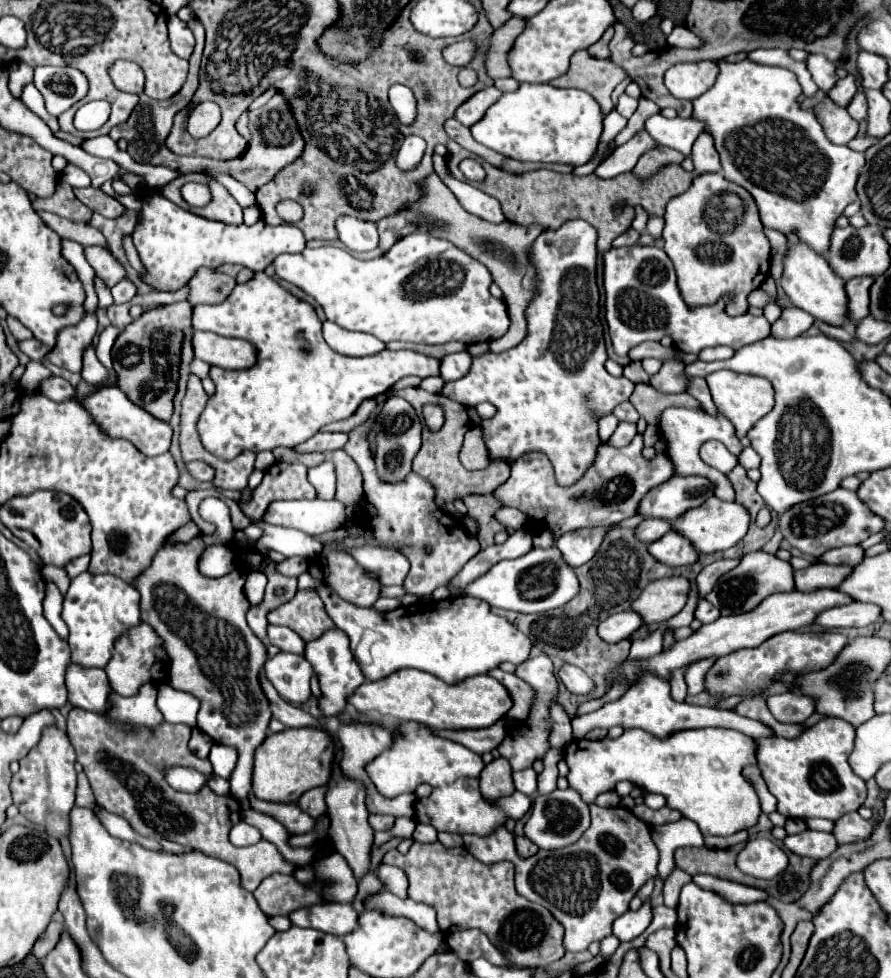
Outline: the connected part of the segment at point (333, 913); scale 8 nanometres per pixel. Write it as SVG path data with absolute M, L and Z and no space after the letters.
M318 903L292 911L290 921L298 927L310 927L332 935L346 935L354 929L358 921L356 907L338 903Z

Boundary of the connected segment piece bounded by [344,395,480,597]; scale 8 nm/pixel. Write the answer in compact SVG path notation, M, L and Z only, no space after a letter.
M380 395L378 407L370 415L370 419L366 423L362 423L360 427L356 427L354 431L350 431L350 439L344 447L344 451L358 463L358 467L364 475L366 499L370 503L374 503L374 507L378 509L378 519L372 519L372 521L362 519L362 525L366 525L364 535L348 539L348 541L344 541L344 545L348 545L348 547L364 545L364 543L372 543L372 539L376 545L380 545L380 543L398 545L402 549L402 553L412 563L412 569L410 569L404 579L404 585L402 585L404 591L408 595L425 597L429 596L436 587L446 585L452 577L456 577L460 573L460 569L464 567L464 563L468 563L480 551L480 545L476 539L470 539L466 535L464 523L460 519L456 519L456 517L452 517L452 515L448 515L436 507L434 489L420 475L410 473L406 477L406 481L402 481L402 483L384 483L378 479L374 459L372 459L372 453L370 453L368 443L366 443L366 433L374 421L374 417L380 413L384 401L386 401L386 395Z

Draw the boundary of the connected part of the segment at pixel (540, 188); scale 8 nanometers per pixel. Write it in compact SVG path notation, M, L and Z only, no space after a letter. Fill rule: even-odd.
M488 163L484 167L488 177L480 183L480 189L502 203L502 211L508 221L518 225L540 225L542 231L550 231L568 219L584 219L598 231L598 253L612 249L612 241L630 229L630 223L634 219L634 205L642 205L650 217L662 217L666 201L684 193L694 179L694 173L684 171L678 163L668 163L646 179L636 177L632 171L620 173L612 179L600 179L594 173L578 177L572 173L536 169L524 175L514 175ZM618 201L624 201L626 209L620 215L614 215L612 205Z

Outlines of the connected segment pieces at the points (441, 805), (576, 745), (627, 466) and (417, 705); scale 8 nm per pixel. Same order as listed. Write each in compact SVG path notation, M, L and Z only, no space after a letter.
M458 779L452 785L436 787L430 797L418 799L414 809L416 809L416 821L428 823L436 831L450 831L450 833L458 833L458 835L462 835L462 833L488 835L498 825L504 825L504 821L508 817L512 817L512 819L524 817L524 813L530 809L530 805L532 805L532 797L528 797L520 791L514 791L510 797L498 799L494 805L490 805L480 795L478 779Z
M688 729L660 741L646 731L624 731L618 739L574 739L564 747L570 767L568 785L580 791L586 803L594 803L598 793L612 791L622 779L636 787L666 797L666 805L694 821L702 835L730 837L758 823L762 813L754 785L744 777L744 767L756 765L756 745L750 737L734 729Z
M636 433L632 443L626 447L612 447L602 443L596 451L596 461L574 485L560 485L554 477L554 467L544 453L524 453L516 463L510 465L510 477L504 485L492 493L502 505L514 507L528 515L530 531L552 531L554 541L560 535L580 529L618 523L626 517L636 515L638 501L652 487L672 477L672 461L660 453L652 461L642 457L642 435Z
M402 669L392 673L388 679L362 683L348 703L360 713L378 711L382 715L392 715L398 721L418 721L436 731L460 731L460 729L486 729L500 721L512 709L512 697L500 681L492 677L472 677L460 685L448 685L442 679L428 675L418 669Z

